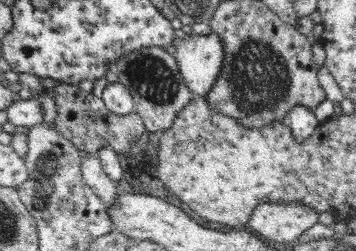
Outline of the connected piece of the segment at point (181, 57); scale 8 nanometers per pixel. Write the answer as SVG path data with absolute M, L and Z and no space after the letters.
M211 33L207 37L191 34L176 39L173 58L187 87L196 96L209 93L223 63L221 40Z

